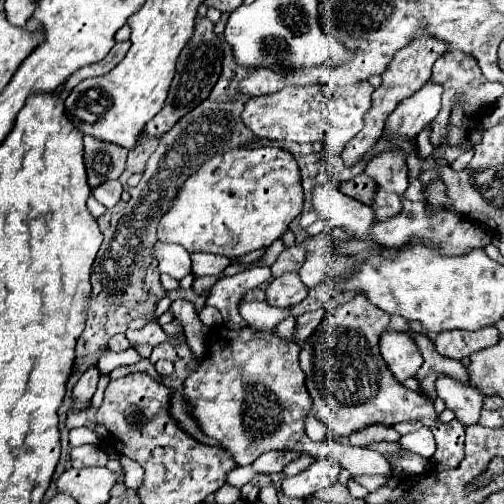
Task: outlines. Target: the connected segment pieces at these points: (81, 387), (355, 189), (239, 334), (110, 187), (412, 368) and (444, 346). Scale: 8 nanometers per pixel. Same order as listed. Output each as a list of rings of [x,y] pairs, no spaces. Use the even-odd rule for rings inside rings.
[[[92,364],[82,376],[80,380],[76,382],[74,386],[74,408],[84,408],[88,406],[88,402],[92,400],[94,392],[96,392],[96,384],[98,384],[98,378],[100,378],[100,372],[98,372],[98,366]]]
[[[358,174],[348,182],[340,184],[340,192],[362,202],[362,204],[372,204],[372,196],[376,192],[376,184],[366,176],[366,174]]]
[[[220,324],[220,330],[212,330],[208,334],[210,350],[202,360],[200,368],[186,378],[184,398],[192,404],[192,414],[200,422],[206,436],[216,438],[224,450],[228,450],[238,466],[252,464],[260,454],[272,450],[294,450],[294,452],[310,452],[316,458],[334,458],[342,464],[342,468],[350,470],[350,474],[388,474],[392,472],[386,458],[370,448],[358,446],[342,446],[342,444],[326,444],[314,442],[306,436],[306,418],[312,410],[312,398],[308,396],[304,384],[304,372],[298,366],[300,346],[296,342],[280,340],[274,332],[260,332],[250,326],[240,330],[228,330]]]
[[[108,180],[108,182],[92,188],[92,196],[94,196],[100,204],[104,204],[106,208],[112,208],[114,204],[118,204],[121,195],[122,184],[120,184],[120,180]]]
[[[386,330],[380,336],[380,354],[398,382],[406,382],[408,378],[412,378],[422,364],[418,346],[404,332]]]
[[[488,326],[488,328],[480,328],[476,332],[464,332],[464,330],[458,330],[458,328],[448,330],[448,332],[440,332],[436,336],[434,344],[436,344],[436,350],[442,356],[462,360],[462,358],[470,356],[472,352],[490,348],[498,340],[500,340],[500,334],[496,332],[496,328]]]

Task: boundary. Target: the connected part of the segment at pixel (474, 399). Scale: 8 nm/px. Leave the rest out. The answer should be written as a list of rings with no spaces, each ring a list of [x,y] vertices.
[[[440,376],[436,380],[436,392],[462,424],[478,424],[480,410],[484,408],[484,394],[480,388],[472,388],[472,384],[464,384],[452,376]]]

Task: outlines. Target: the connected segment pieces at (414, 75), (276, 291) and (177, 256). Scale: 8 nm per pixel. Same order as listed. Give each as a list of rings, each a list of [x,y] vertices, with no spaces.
[[[422,32],[420,36],[416,36],[416,40],[412,40],[408,46],[400,48],[400,52],[396,52],[396,56],[390,60],[388,68],[384,70],[384,76],[382,76],[382,84],[374,90],[372,94],[372,108],[366,112],[364,116],[364,128],[360,134],[356,134],[348,146],[344,148],[342,152],[342,158],[348,166],[352,166],[356,160],[362,158],[362,154],[366,154],[372,144],[378,142],[378,138],[382,136],[382,130],[384,130],[384,122],[386,118],[392,114],[392,110],[398,106],[400,100],[408,98],[412,92],[416,92],[430,76],[432,76],[432,66],[434,62],[448,50],[448,46],[444,44],[444,40],[436,40],[434,36],[428,36],[426,32]]]
[[[284,272],[266,288],[266,300],[272,306],[296,306],[308,296],[308,288],[300,282],[298,272]]]
[[[158,242],[154,246],[154,254],[156,254],[156,260],[160,262],[160,272],[170,274],[176,280],[182,280],[184,276],[192,274],[190,254],[182,246]]]

